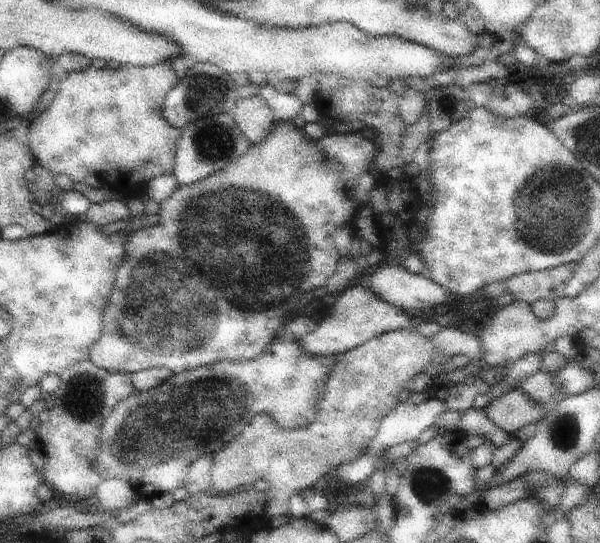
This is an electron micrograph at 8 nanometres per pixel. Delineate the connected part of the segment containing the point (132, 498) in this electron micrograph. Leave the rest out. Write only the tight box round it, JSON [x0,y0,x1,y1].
[95,479,141,513]

